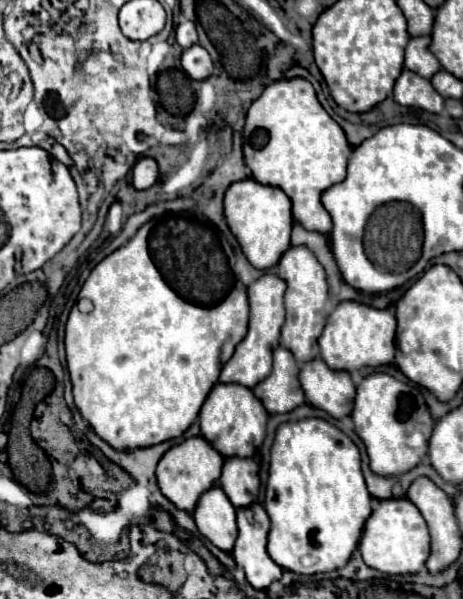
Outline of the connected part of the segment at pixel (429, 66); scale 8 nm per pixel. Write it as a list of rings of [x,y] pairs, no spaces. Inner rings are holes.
[[[430,36],[410,38],[410,42],[406,46],[404,66],[410,68],[412,72],[418,72],[422,78],[430,78],[430,76],[434,76],[434,72],[440,70],[440,64],[438,64],[436,56],[428,50],[428,46],[430,46]]]

